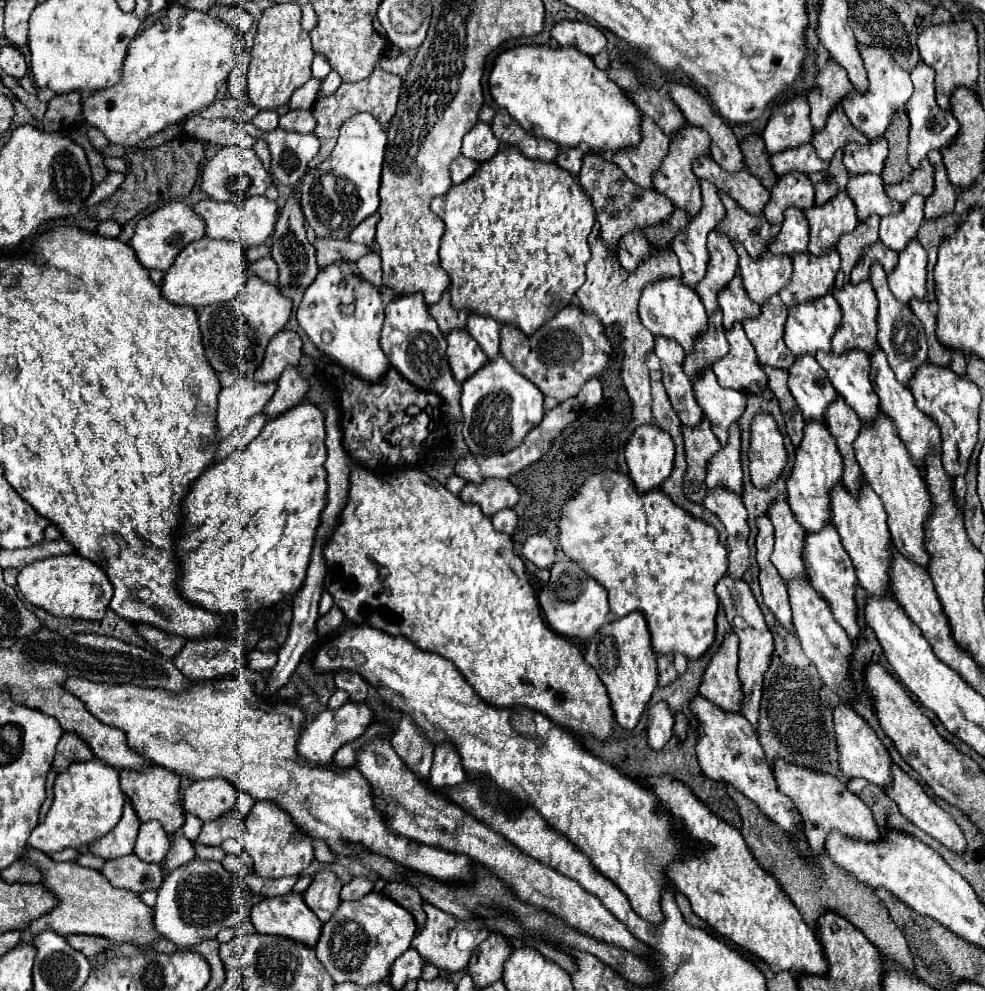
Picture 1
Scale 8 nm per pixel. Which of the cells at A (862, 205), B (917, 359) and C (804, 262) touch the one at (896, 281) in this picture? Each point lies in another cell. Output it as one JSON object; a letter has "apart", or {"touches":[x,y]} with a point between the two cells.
{"A":"apart","B":{"touches":[892,292]},"C":"apart"}

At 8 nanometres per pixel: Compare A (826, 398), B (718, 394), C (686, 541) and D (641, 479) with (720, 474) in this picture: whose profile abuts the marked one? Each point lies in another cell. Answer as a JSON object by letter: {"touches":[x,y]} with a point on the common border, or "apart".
{"A":"apart","B":{"touches":[727,433]},"C":"apart","D":"apart"}

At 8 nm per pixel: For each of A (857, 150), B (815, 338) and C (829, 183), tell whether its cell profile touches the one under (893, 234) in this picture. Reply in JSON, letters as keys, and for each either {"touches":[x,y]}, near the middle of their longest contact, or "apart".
{"A":"apart","B":"apart","C":"apart"}

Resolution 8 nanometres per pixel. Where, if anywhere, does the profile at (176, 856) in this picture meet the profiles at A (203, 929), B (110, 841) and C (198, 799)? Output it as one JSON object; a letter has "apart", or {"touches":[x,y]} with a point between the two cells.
{"A":{"touches":[180,865]},"B":"apart","C":"apart"}

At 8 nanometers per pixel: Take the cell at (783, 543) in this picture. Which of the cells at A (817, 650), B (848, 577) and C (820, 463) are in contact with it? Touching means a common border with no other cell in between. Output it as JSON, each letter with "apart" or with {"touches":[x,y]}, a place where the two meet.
{"A":{"touches":[795,578]},"B":{"touches":[801,555]},"C":{"touches":[794,514]}}

